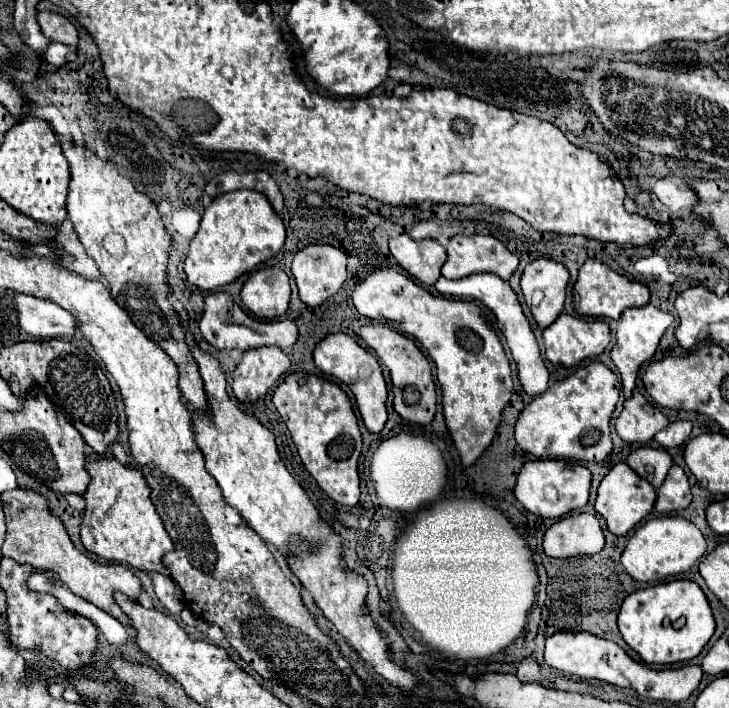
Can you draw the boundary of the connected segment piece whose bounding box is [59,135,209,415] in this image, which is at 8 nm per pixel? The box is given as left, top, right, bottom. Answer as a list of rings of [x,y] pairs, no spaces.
[[[61,135],[59,141],[71,167],[67,213],[79,241],[87,255],[95,259],[103,279],[107,279],[117,305],[121,305],[133,323],[179,367],[179,389],[189,407],[209,415],[209,403],[197,361],[187,345],[185,329],[179,325],[179,315],[171,305],[167,261],[173,239],[167,235],[155,203],[147,195],[139,193],[127,177],[119,175],[113,163],[99,159],[85,147],[69,145]]]

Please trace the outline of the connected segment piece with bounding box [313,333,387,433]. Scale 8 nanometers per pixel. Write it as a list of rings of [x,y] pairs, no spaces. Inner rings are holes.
[[[345,333],[327,335],[323,341],[317,343],[313,357],[315,357],[315,365],[319,371],[343,381],[353,391],[353,395],[357,399],[357,409],[363,417],[365,427],[371,433],[381,433],[381,429],[387,423],[387,407],[385,407],[387,385],[385,385],[385,379],[383,379],[383,373],[381,373],[377,359],[371,353],[367,353],[353,337],[349,337]]]

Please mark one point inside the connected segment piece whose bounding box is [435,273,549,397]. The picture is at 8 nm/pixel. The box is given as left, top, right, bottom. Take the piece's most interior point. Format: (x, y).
(496, 294)

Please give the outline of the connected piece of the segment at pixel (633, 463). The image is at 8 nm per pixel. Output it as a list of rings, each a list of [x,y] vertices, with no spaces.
[[[641,447],[635,449],[629,457],[627,457],[627,465],[641,475],[643,479],[647,479],[655,489],[661,487],[669,467],[673,465],[671,457],[667,451],[663,449],[653,449],[653,447]]]

